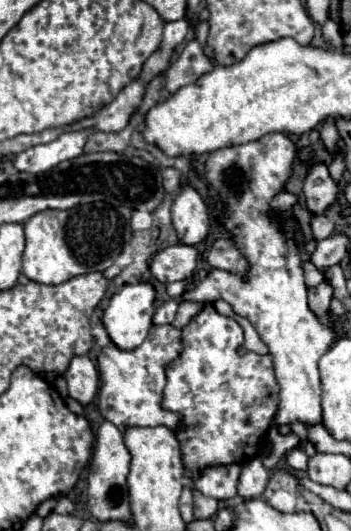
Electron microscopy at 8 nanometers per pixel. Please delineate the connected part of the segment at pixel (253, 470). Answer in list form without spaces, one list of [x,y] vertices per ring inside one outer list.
[[[256,457],[254,461],[246,463],[242,467],[240,479],[238,479],[238,495],[244,499],[260,497],[268,483],[268,469],[262,465],[262,457]]]

